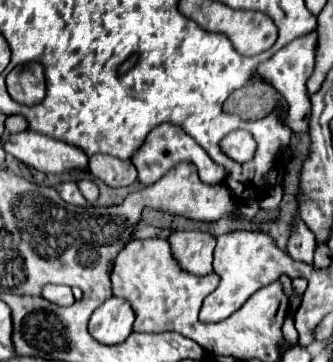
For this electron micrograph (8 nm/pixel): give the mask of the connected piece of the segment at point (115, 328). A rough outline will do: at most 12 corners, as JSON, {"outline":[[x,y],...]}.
{"outline":[[107,299],[89,319],[89,333],[119,345],[133,333],[135,311]]}

